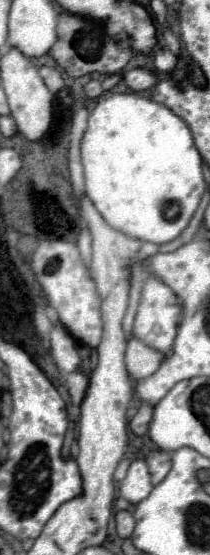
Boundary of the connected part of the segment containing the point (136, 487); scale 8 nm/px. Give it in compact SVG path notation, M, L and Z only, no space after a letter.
M141 459L133 461L127 471L127 477L119 483L119 495L123 499L127 499L131 505L137 505L151 493L151 489L153 489L153 485L149 479L147 463Z

